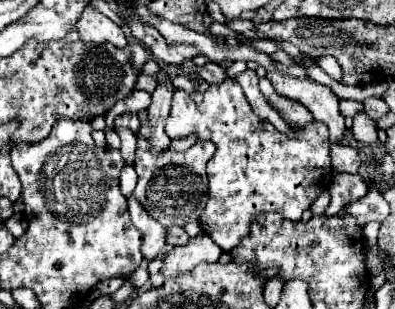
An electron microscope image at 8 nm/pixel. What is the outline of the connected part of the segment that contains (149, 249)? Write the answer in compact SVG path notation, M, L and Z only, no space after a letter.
M128 197L128 211L132 223L144 233L144 245L142 245L144 259L158 257L164 251L162 247L166 245L166 229L158 221L154 221L134 197Z

